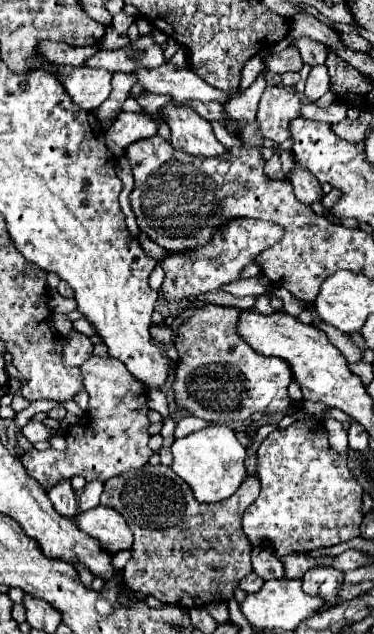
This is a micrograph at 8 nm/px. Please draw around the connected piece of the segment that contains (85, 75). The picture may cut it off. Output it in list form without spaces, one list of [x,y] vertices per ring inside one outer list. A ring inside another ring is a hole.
[[[50,65],[50,73],[66,87],[72,101],[86,111],[102,105],[112,91],[112,73],[106,69]]]

